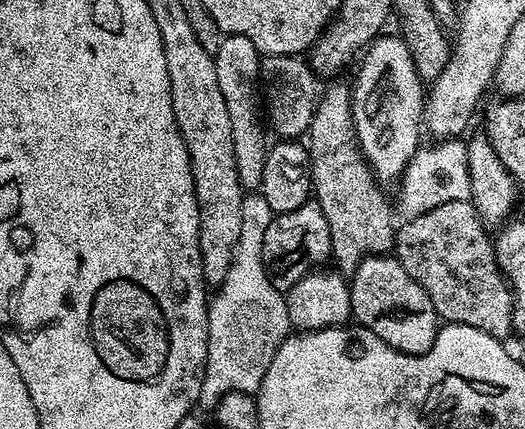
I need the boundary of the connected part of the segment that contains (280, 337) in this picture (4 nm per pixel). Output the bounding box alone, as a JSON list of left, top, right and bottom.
[200,195,292,410]

